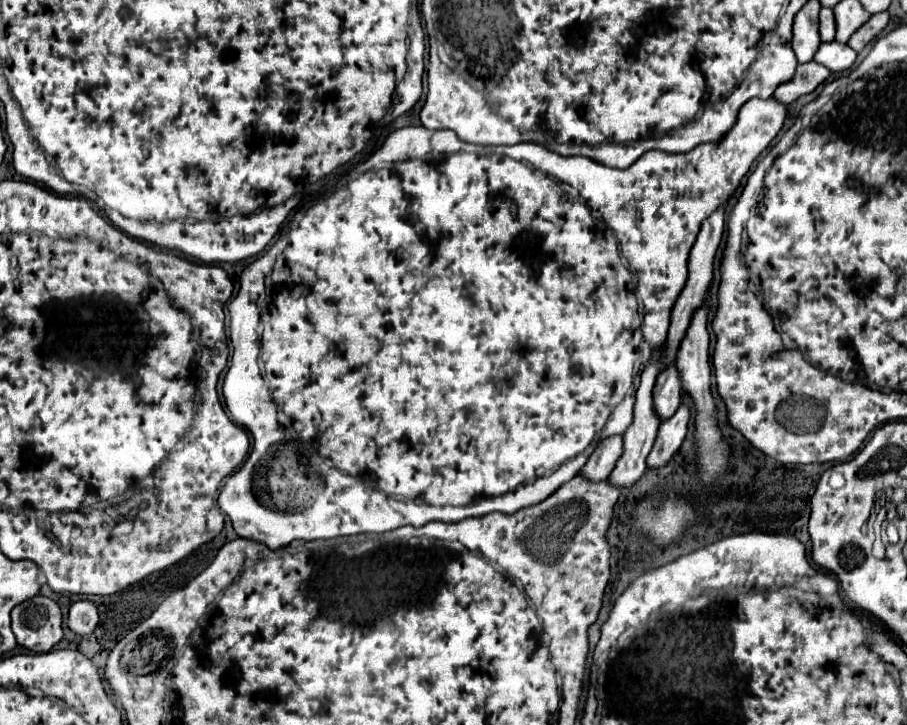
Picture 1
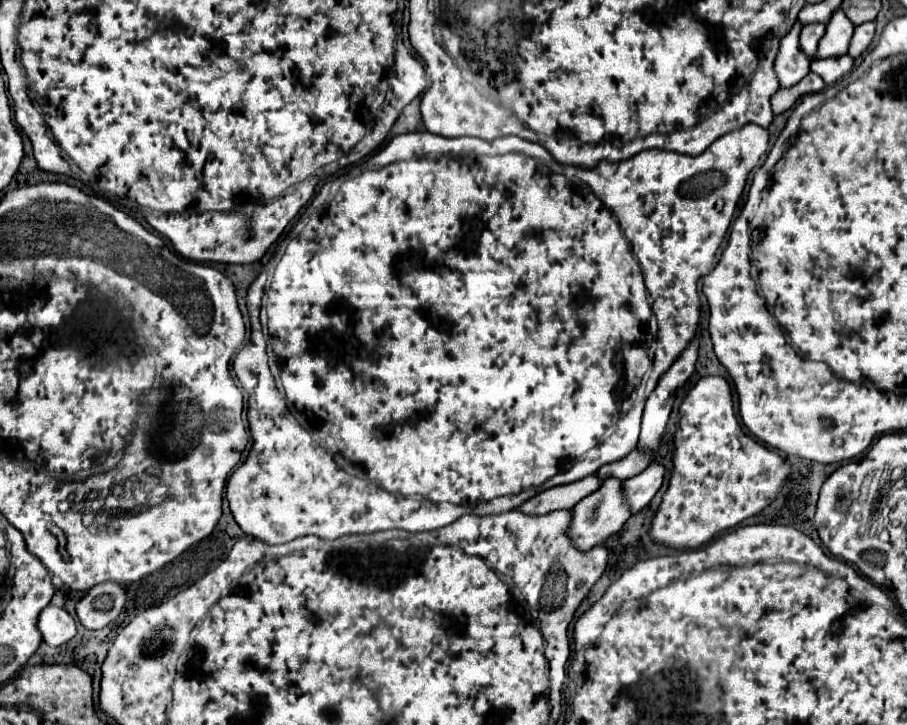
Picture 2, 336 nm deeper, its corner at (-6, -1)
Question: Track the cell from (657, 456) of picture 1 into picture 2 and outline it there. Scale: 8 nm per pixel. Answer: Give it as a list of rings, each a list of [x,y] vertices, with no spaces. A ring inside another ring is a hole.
[[[652,462],[644,472],[640,472],[638,476],[622,482],[622,492],[624,498],[630,506],[630,512],[636,514],[640,512],[644,506],[648,506],[648,502],[654,498],[654,494],[660,490],[662,486],[662,478],[664,478],[664,466]]]

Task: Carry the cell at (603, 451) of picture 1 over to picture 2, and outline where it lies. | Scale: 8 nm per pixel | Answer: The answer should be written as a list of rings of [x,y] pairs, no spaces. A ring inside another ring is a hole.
[[[592,474],[590,478],[582,478],[578,482],[572,482],[572,484],[562,484],[562,486],[548,488],[544,492],[536,494],[534,498],[522,502],[516,510],[522,510],[524,514],[532,514],[532,516],[550,514],[554,510],[570,510],[586,494],[592,494],[592,490],[596,490],[598,486],[600,486],[600,480],[598,480],[596,474]]]

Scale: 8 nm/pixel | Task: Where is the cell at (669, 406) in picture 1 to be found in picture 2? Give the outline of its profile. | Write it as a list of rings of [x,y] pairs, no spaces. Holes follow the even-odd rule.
[[[634,450],[634,454],[628,454],[622,462],[612,462],[610,466],[602,466],[596,476],[600,480],[606,480],[606,478],[618,478],[618,480],[628,480],[636,474],[640,474],[642,470],[646,470],[650,464],[650,456]]]

